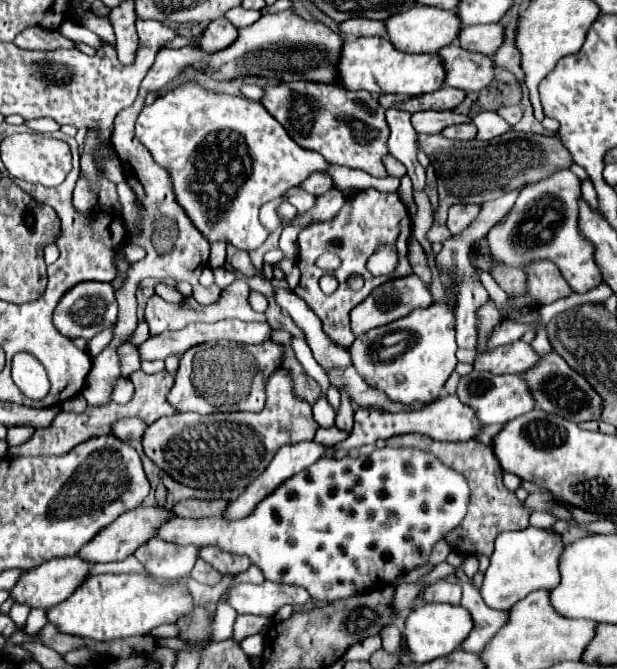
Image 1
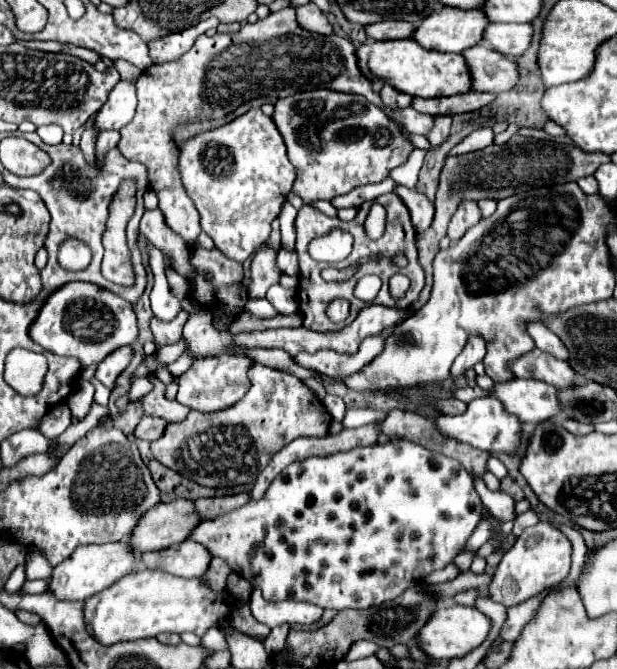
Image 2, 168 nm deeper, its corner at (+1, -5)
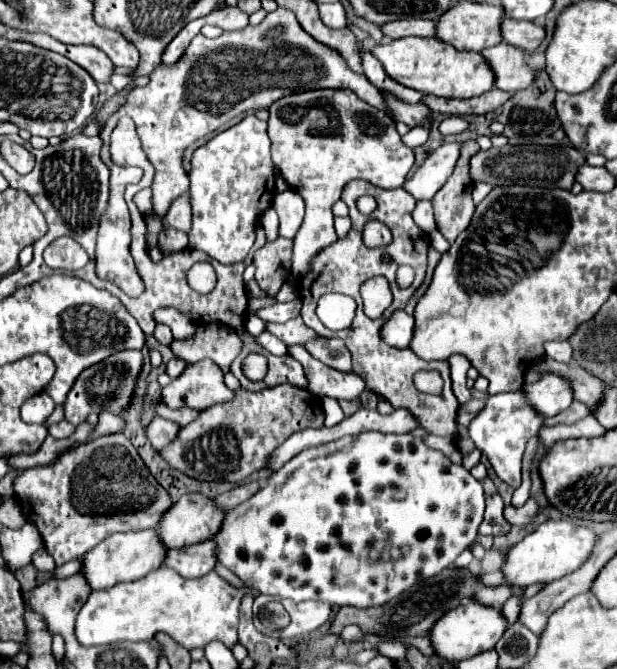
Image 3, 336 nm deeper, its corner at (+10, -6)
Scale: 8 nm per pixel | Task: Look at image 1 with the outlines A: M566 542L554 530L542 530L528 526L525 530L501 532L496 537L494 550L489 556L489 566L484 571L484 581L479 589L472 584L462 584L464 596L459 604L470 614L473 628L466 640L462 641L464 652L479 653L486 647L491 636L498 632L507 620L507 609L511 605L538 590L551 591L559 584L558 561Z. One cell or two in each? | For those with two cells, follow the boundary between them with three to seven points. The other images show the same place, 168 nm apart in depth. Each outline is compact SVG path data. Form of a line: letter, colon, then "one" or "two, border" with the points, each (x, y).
A: two, border (479, 589), (481, 599), (487, 606), (506, 611)

